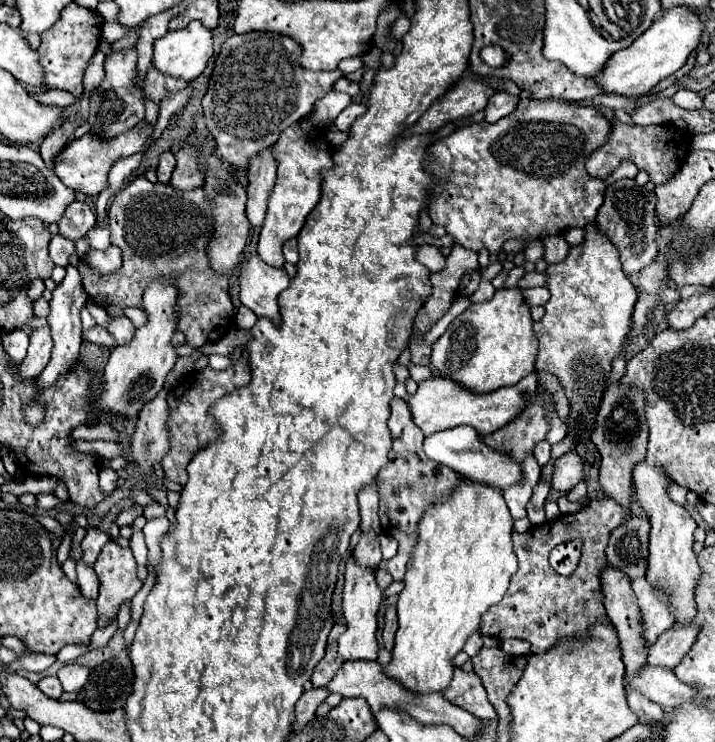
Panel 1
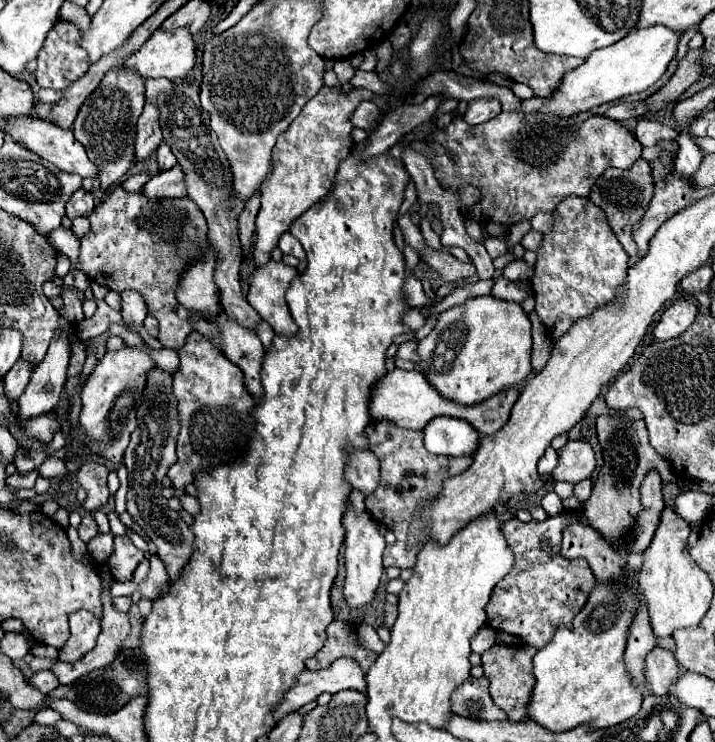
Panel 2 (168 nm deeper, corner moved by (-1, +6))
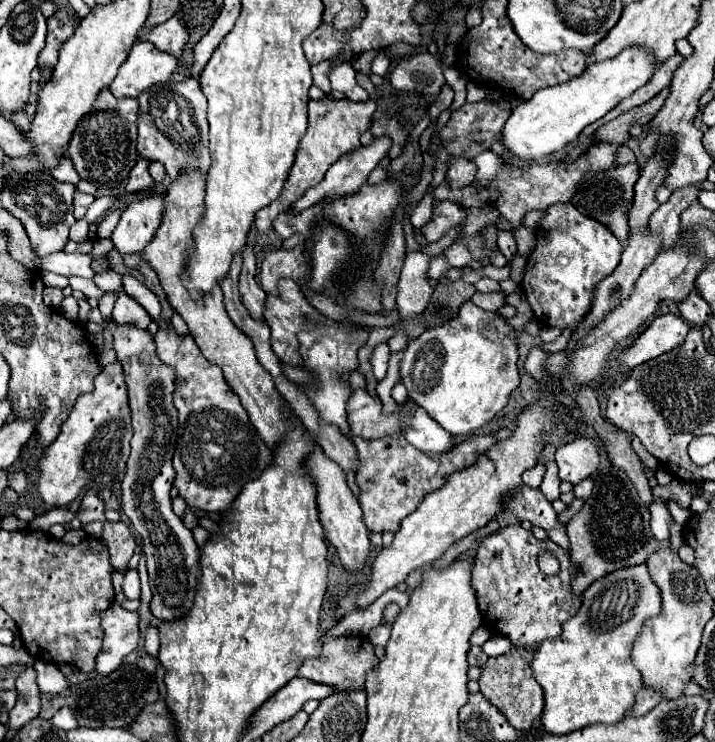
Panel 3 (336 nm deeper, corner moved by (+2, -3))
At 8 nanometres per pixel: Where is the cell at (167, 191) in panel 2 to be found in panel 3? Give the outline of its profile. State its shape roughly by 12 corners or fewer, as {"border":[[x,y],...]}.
{"border":[[163,195],[127,205],[111,235],[119,255],[139,253],[159,229]]}

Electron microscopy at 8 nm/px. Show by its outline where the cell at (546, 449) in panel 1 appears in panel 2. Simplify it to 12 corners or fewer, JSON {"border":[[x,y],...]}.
{"border":[[552,446],[538,462],[540,474],[550,474],[556,468],[558,454]]}

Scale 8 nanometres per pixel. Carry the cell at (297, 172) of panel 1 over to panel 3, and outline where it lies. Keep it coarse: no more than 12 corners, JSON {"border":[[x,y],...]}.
{"border":[[309,101],[309,125],[281,199],[257,211],[257,231],[361,147],[373,101]]}

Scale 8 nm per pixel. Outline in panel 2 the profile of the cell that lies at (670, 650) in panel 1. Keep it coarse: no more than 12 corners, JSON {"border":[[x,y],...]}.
{"border":[[656,646],[646,656],[646,680],[656,696],[678,676],[672,650]]}

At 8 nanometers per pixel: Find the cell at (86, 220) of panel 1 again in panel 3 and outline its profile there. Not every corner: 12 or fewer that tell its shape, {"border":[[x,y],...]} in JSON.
{"border":[[75,191],[75,219],[83,219],[93,195]]}

